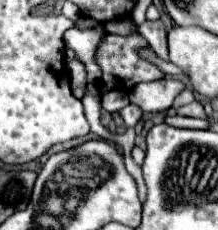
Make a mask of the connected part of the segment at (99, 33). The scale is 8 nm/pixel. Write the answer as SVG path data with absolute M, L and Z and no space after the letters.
M99 26L99 28L85 28L85 30L69 28L63 36L65 44L69 48L73 48L77 52L79 60L85 64L87 74L89 74L89 82L97 82L101 78L101 70L93 62L93 56L95 56L97 42L103 38L103 34L107 34L107 32L103 30L103 26Z

